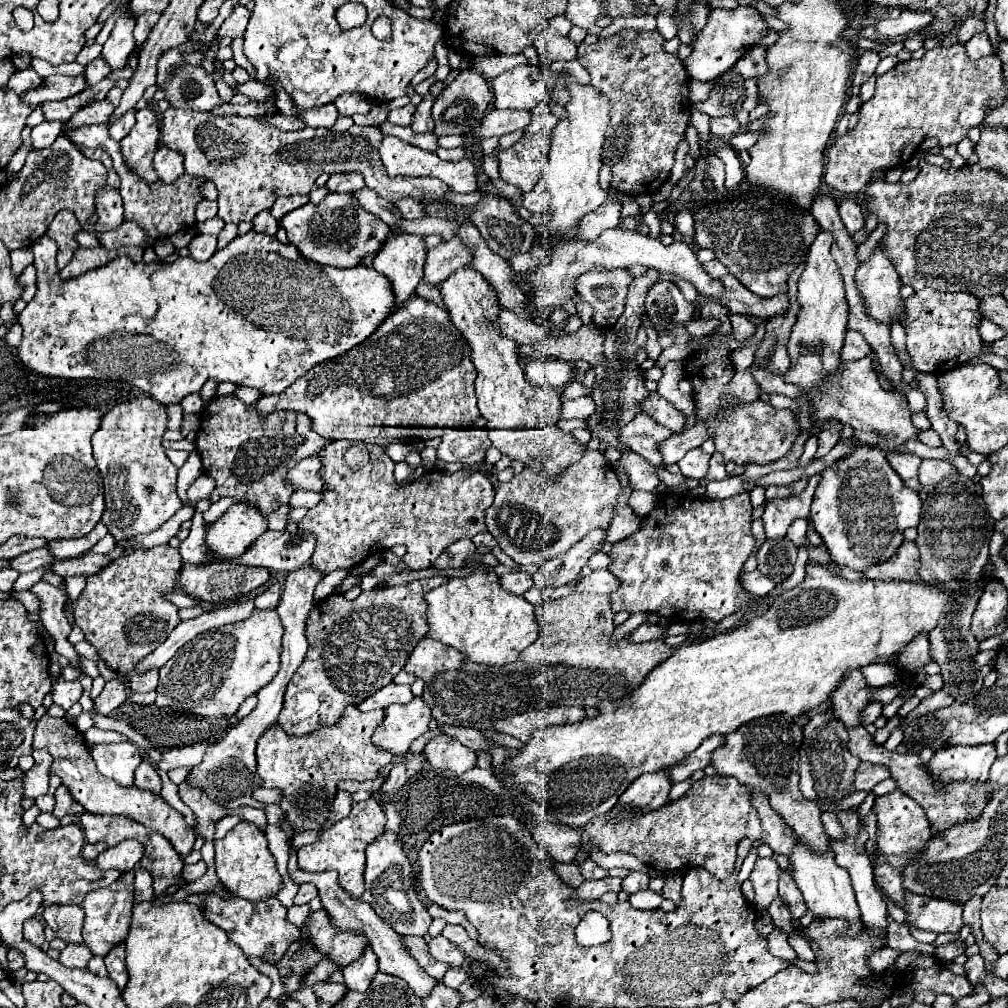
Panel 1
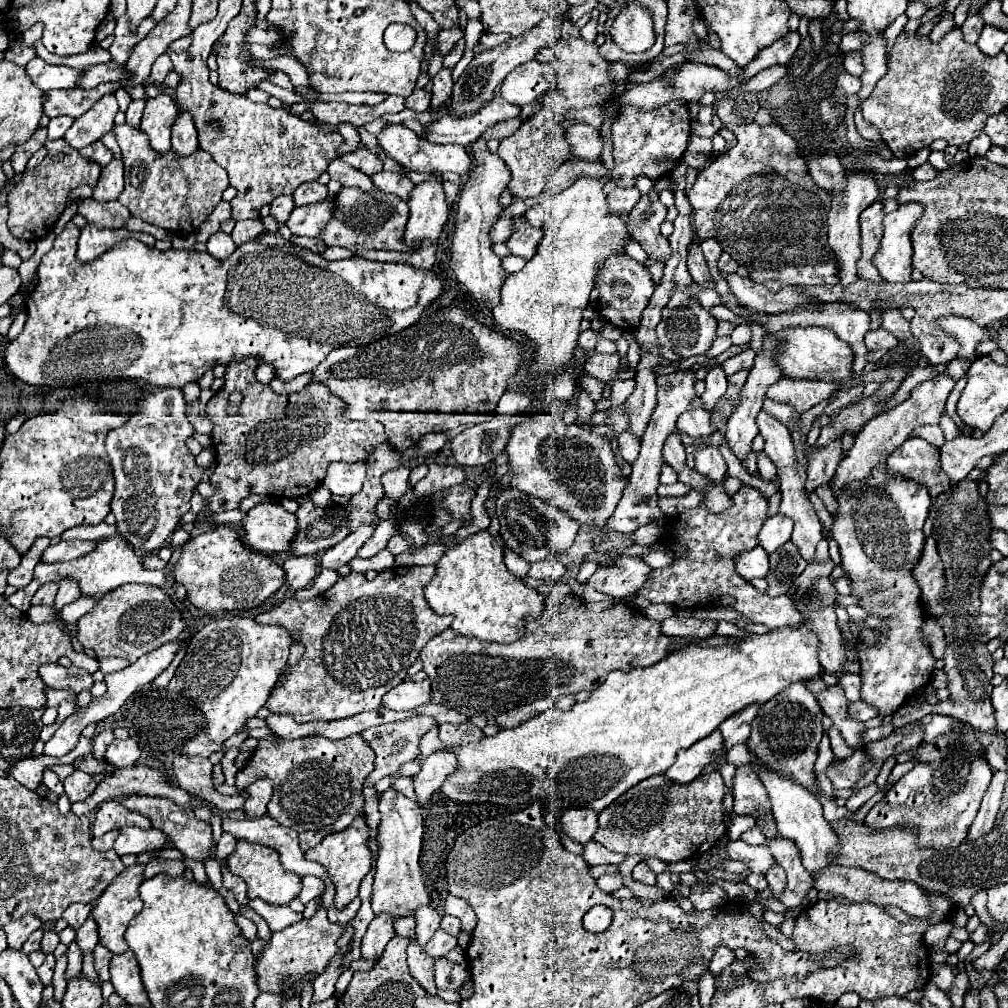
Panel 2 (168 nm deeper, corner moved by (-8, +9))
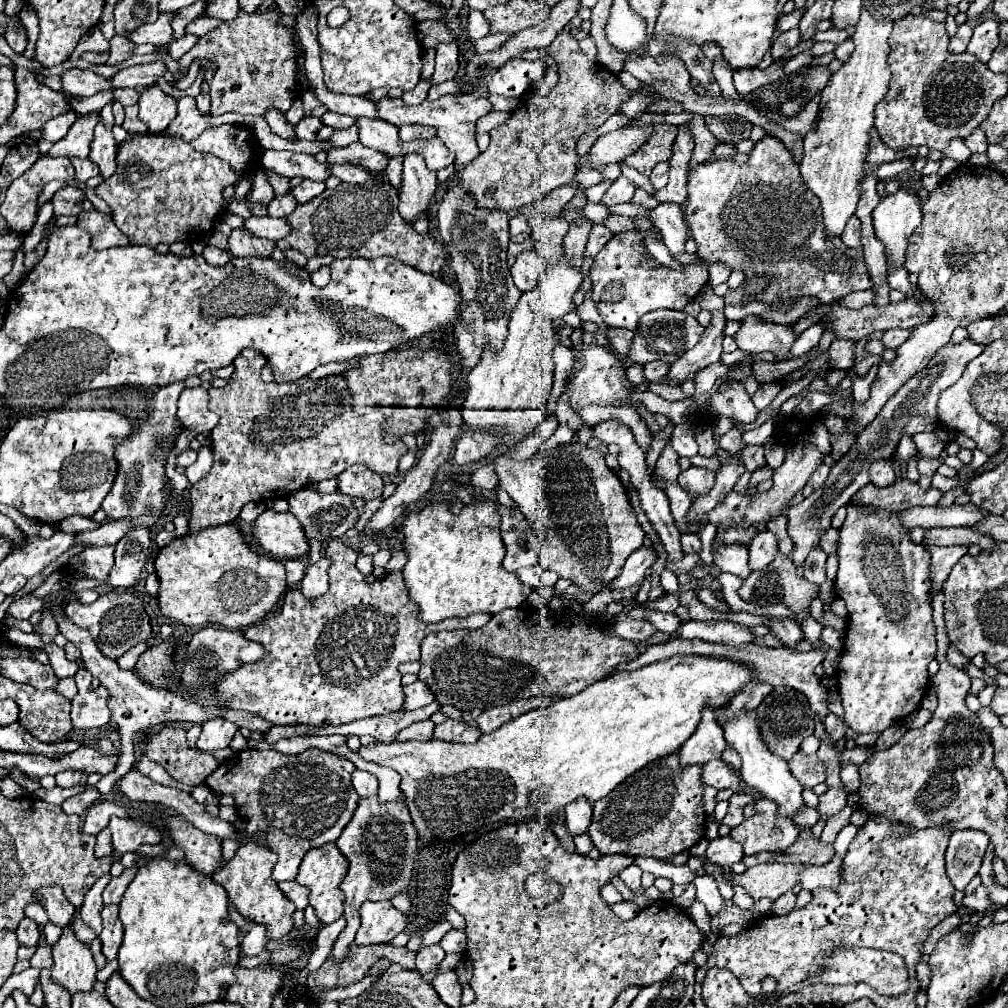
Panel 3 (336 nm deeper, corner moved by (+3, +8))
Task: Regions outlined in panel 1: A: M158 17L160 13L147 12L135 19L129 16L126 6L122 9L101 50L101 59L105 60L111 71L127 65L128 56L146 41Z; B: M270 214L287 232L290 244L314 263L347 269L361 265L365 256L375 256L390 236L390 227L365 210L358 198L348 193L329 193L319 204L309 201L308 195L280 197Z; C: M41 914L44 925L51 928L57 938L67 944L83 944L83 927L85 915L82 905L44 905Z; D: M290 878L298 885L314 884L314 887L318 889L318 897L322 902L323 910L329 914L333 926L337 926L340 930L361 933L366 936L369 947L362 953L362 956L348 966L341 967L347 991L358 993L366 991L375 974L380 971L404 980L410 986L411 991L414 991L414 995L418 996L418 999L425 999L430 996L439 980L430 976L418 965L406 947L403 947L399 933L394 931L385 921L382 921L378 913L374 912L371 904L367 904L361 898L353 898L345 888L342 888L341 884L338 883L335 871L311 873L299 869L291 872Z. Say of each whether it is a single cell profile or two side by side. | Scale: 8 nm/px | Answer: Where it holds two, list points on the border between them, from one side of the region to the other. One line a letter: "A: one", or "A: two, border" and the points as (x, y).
A: two, border (136, 19), (132, 35), (138, 47)
B: two, border (308, 201), (288, 211), (279, 221)
C: one
D: two, border (370, 946), (370, 949), (376, 956), (379, 970)

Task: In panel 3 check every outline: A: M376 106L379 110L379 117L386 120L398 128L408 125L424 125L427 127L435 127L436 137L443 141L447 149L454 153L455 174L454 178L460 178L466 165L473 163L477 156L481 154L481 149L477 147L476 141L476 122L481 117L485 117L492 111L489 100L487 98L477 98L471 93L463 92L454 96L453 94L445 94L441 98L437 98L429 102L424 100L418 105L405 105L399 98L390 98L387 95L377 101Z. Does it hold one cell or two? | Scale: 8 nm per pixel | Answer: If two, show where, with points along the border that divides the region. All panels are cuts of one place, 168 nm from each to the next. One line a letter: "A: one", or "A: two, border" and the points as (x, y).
A: one

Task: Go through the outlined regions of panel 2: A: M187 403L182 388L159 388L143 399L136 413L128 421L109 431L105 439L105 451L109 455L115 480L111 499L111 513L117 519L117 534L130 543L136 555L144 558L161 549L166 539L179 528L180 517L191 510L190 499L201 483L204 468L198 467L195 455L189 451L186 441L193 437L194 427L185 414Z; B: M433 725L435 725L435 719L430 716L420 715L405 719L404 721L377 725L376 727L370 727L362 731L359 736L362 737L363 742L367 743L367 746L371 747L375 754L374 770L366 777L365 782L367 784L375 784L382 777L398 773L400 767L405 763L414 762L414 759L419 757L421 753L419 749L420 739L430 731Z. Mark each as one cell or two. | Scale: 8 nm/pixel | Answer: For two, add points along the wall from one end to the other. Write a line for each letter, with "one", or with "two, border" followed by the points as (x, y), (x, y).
A: one
B: one

